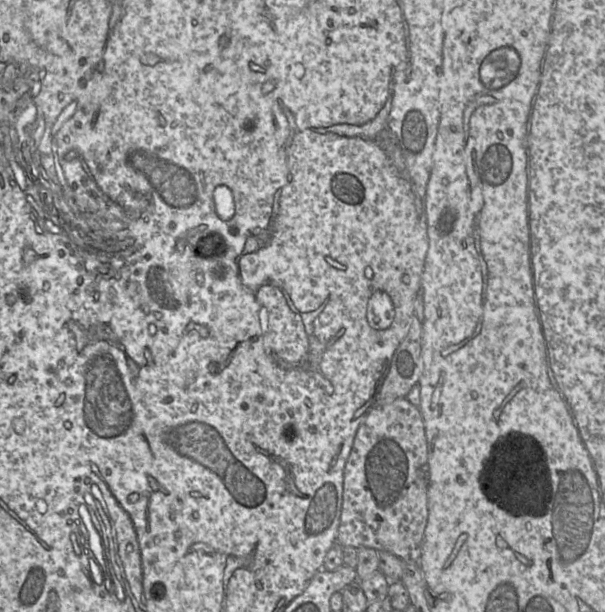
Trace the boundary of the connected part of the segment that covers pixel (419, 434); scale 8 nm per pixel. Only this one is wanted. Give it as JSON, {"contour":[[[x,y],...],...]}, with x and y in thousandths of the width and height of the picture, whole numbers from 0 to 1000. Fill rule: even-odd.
{"contour":[[[669,649],[620,654],[590,701],[569,763],[567,824],[557,884],[565,894],[640,900],[669,918],[691,918],[707,853],[709,758],[706,716],[694,668]]]}

